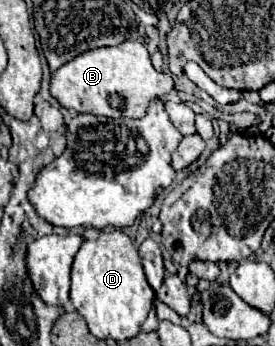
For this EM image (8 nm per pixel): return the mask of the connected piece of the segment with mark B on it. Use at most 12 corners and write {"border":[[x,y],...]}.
{"border":[[139,40],[75,56],[51,96],[81,114],[143,118],[174,89]]}

